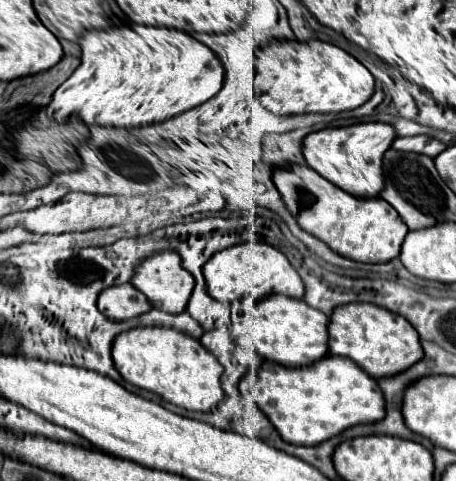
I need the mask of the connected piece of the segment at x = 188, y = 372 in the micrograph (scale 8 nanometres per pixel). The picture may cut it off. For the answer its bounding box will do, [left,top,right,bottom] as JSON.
[113,327,223,411]

